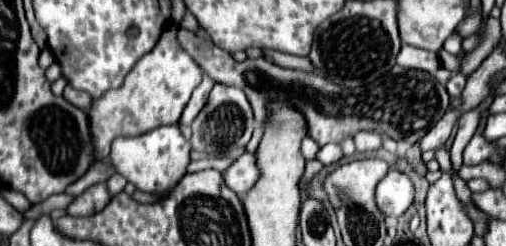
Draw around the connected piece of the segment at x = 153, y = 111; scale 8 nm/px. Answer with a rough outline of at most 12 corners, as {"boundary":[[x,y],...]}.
{"boundary":[[167,24],[87,110],[95,158],[177,124],[201,68]]}

